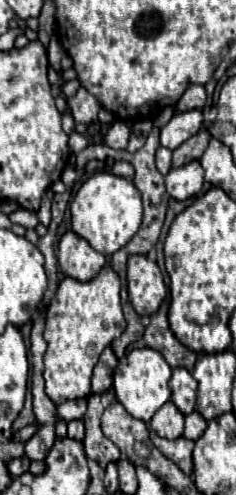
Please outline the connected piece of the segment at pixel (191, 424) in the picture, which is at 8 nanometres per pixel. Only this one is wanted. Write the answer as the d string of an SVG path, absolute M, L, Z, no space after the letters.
M192 412L186 416L186 426L184 426L184 438L188 440L198 440L206 430L206 420L198 414L198 412Z

